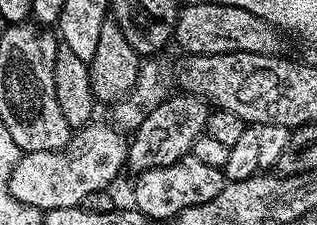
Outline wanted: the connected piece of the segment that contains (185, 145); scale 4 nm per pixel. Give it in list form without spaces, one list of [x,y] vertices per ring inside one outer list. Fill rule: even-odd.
[[[186,93],[168,94],[164,103],[157,105],[157,109],[149,112],[145,117],[145,121],[141,121],[141,125],[135,128],[130,136],[126,166],[128,168],[132,167],[132,172],[138,173],[164,167],[165,165],[173,165],[173,161],[181,161],[181,157],[191,154],[193,141],[197,141],[197,137],[206,132],[208,114],[208,104],[204,103],[202,99],[198,99],[197,96]]]

